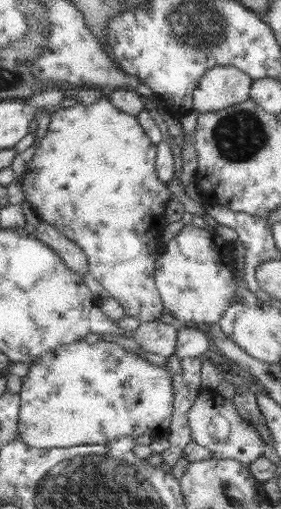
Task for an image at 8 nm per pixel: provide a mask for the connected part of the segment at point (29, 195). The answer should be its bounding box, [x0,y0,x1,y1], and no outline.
[22,92,170,324]

